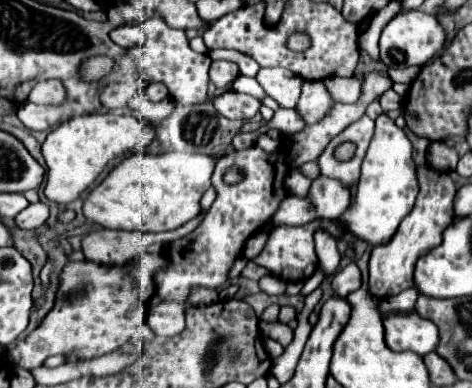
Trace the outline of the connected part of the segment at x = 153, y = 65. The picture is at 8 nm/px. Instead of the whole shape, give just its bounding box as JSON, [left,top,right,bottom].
[126,18,211,104]

